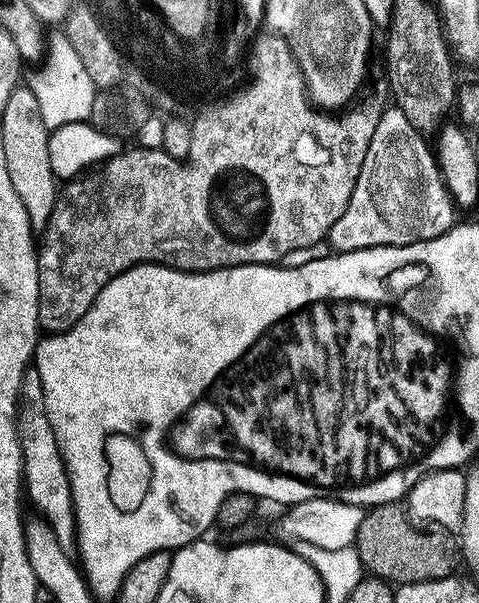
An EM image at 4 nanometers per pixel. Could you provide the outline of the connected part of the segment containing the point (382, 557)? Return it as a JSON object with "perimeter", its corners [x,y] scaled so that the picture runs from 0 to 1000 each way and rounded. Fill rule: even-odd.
{"perimeter":[[[843,834],[802,836],[764,847],[762,862],[749,874],[741,907],[754,927],[756,944],[772,957],[810,964],[820,972],[935,962],[956,954],[954,940],[965,940],[967,935],[956,891],[944,881],[912,871],[908,866],[885,864],[883,859],[862,856]]]}

